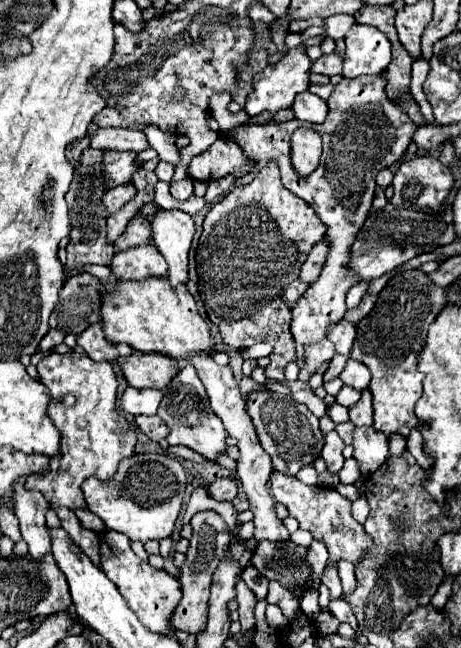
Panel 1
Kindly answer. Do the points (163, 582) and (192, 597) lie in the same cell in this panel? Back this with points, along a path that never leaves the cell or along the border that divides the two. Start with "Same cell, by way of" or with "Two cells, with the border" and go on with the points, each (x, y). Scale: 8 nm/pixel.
Two cells, with the border (173, 634), (169, 628), (169, 622), (172, 620), (171, 614), (173, 614), (173, 610), (179, 604), (182, 596), (178, 578)

